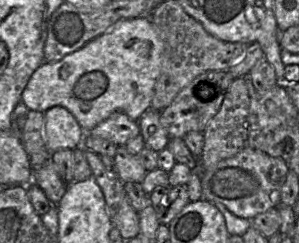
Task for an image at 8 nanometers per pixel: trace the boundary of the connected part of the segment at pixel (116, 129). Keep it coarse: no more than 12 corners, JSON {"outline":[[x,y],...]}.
{"outline":[[113,114],[87,134],[124,146],[138,121]]}

